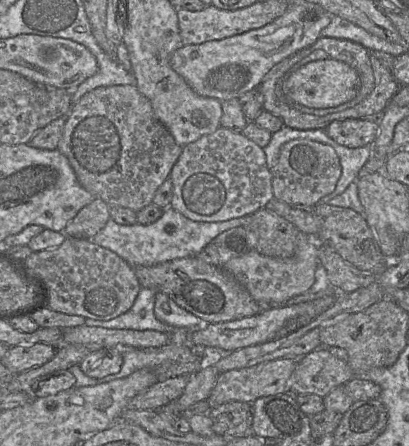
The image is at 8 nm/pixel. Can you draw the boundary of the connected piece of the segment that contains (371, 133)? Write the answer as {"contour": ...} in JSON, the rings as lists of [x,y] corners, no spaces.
{"contour":[[[364,118],[345,119],[333,121],[324,130],[336,143],[348,148],[359,148],[373,144],[379,133],[379,126]]]}

